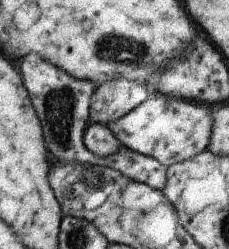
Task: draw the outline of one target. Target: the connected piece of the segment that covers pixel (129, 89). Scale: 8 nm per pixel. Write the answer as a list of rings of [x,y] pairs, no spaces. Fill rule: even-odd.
[[[111,79],[96,88],[88,114],[92,122],[107,125],[126,116],[154,92],[155,86],[147,82]]]

